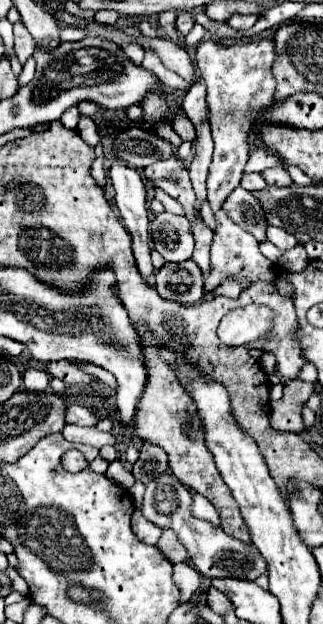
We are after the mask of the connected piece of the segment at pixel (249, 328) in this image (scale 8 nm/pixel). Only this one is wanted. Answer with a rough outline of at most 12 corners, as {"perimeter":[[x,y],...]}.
{"perimeter":[[266,306],[230,310],[218,338],[228,346],[250,344],[272,328]]}

